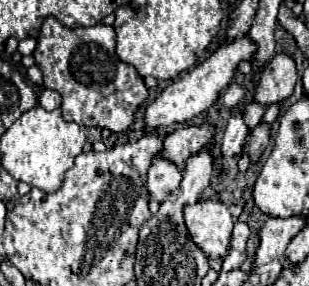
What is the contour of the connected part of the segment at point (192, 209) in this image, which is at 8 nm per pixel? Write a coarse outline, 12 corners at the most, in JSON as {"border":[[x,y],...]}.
{"border":[[219,200],[187,204],[183,214],[205,256],[225,256],[233,218]]}

